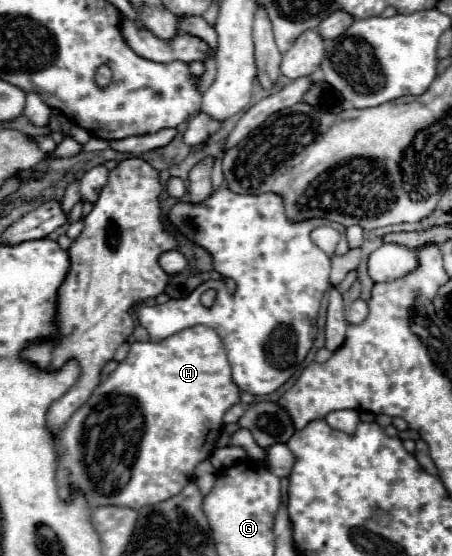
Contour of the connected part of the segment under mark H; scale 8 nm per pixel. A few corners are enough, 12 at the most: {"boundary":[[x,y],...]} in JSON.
{"boundary":[[213,329],[133,343],[57,439],[59,497],[181,493],[239,387]]}

